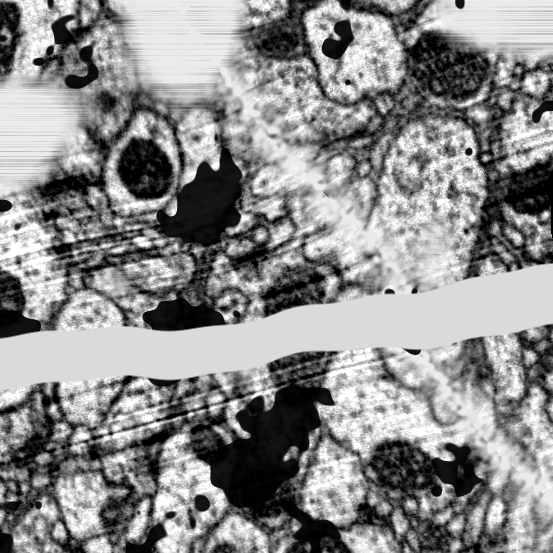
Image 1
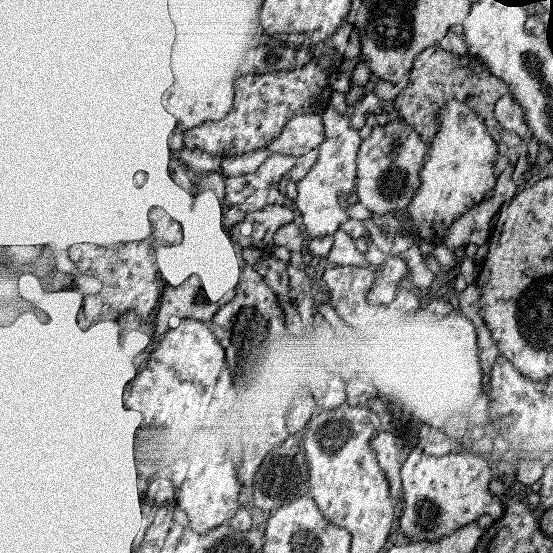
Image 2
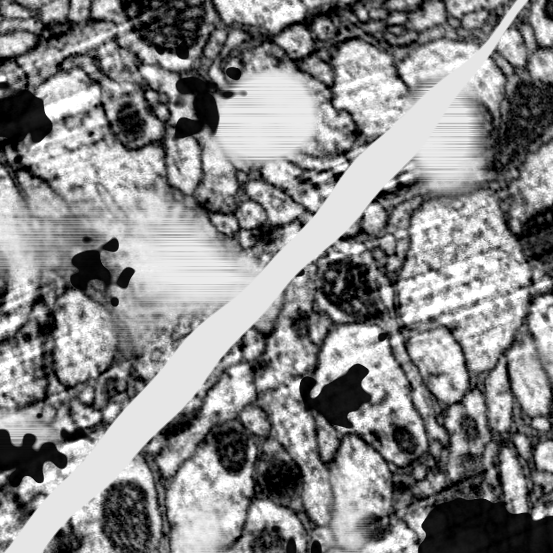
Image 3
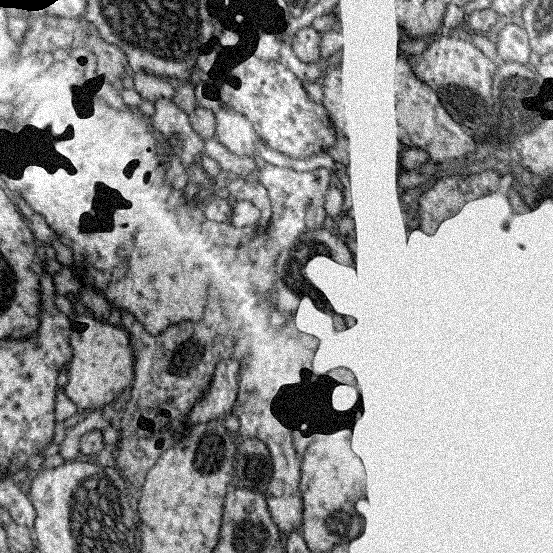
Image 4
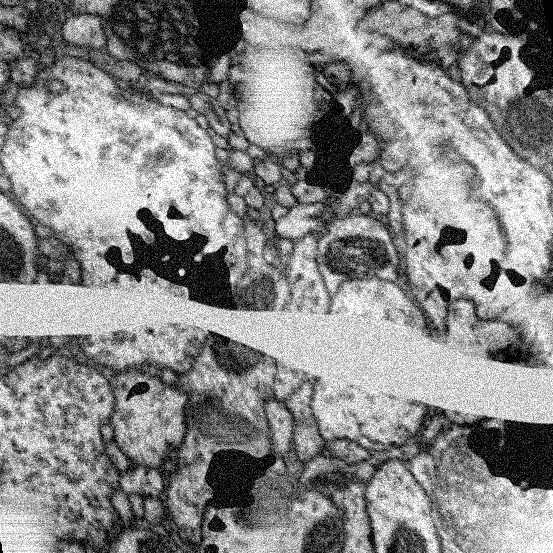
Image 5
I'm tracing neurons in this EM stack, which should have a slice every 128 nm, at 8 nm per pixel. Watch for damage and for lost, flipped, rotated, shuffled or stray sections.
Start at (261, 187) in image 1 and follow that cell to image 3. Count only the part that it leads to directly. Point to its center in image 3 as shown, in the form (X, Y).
(317, 192)

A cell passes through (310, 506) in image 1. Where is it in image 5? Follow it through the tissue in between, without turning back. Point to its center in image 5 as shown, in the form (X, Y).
(405, 538)

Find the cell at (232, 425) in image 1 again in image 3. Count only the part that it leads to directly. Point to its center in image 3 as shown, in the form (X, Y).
(254, 418)

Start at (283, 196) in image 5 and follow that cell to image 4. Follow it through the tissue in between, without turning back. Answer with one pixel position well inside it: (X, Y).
(216, 210)

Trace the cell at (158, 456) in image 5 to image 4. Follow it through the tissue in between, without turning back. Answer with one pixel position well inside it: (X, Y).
(102, 367)

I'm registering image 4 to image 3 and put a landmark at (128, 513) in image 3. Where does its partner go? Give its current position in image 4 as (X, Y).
(94, 511)

